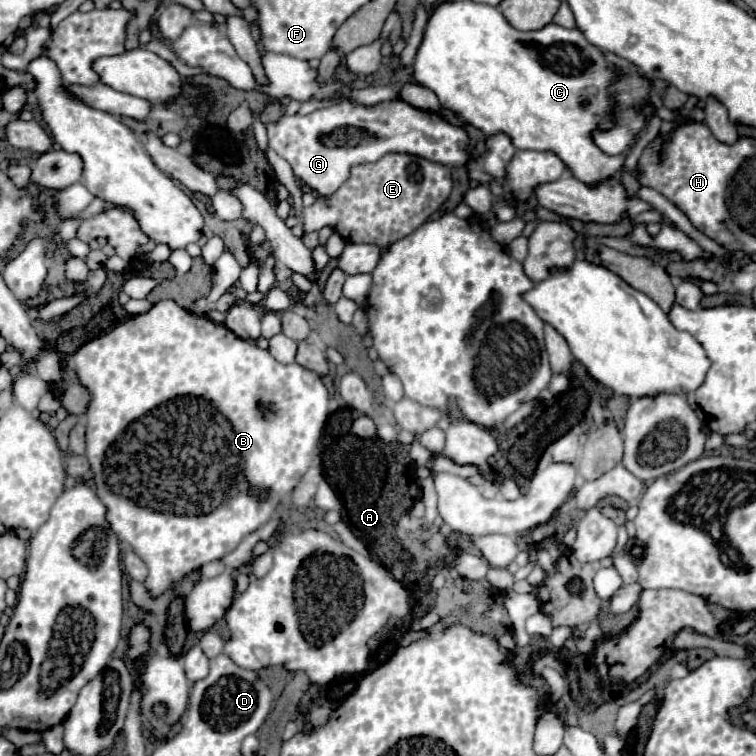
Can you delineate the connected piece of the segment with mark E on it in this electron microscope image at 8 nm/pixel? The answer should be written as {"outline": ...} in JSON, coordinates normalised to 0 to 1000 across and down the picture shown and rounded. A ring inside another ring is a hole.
{"outline":[[[515,202],[499,216],[470,218],[462,237],[438,258],[425,258],[401,279],[401,306],[438,300],[459,321],[515,327],[560,298],[594,261],[599,247],[594,221],[554,205]]]}

